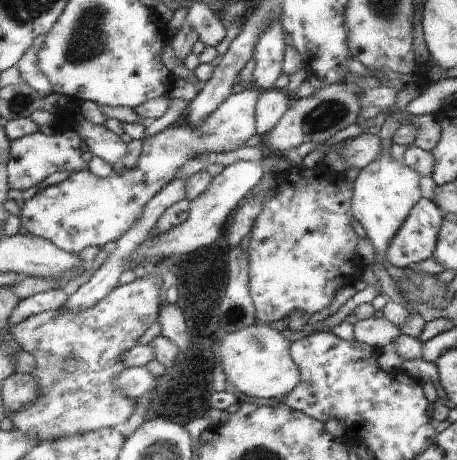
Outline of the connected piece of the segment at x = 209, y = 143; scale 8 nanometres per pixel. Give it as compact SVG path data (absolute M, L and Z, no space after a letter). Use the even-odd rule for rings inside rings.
M250 88L232 95L218 110L206 118L202 128L179 122L176 127L167 127L162 132L148 136L142 143L142 151L134 168L122 173L98 177L90 171L71 174L65 181L46 187L43 191L21 203L21 226L34 236L54 242L58 248L79 254L88 246L104 246L116 242L136 226L144 216L148 202L158 196L170 184L180 168L203 152L227 152L246 146L257 134L256 106L262 90Z

